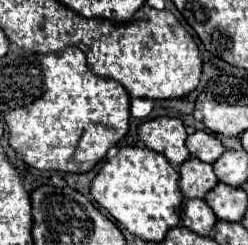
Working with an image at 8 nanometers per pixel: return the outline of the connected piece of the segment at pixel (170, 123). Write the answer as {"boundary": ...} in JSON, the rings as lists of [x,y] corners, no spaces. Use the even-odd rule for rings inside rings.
{"boundary":[[[155,117],[139,125],[139,139],[157,153],[163,153],[173,165],[181,165],[189,159],[185,147],[185,125],[179,117]]]}

